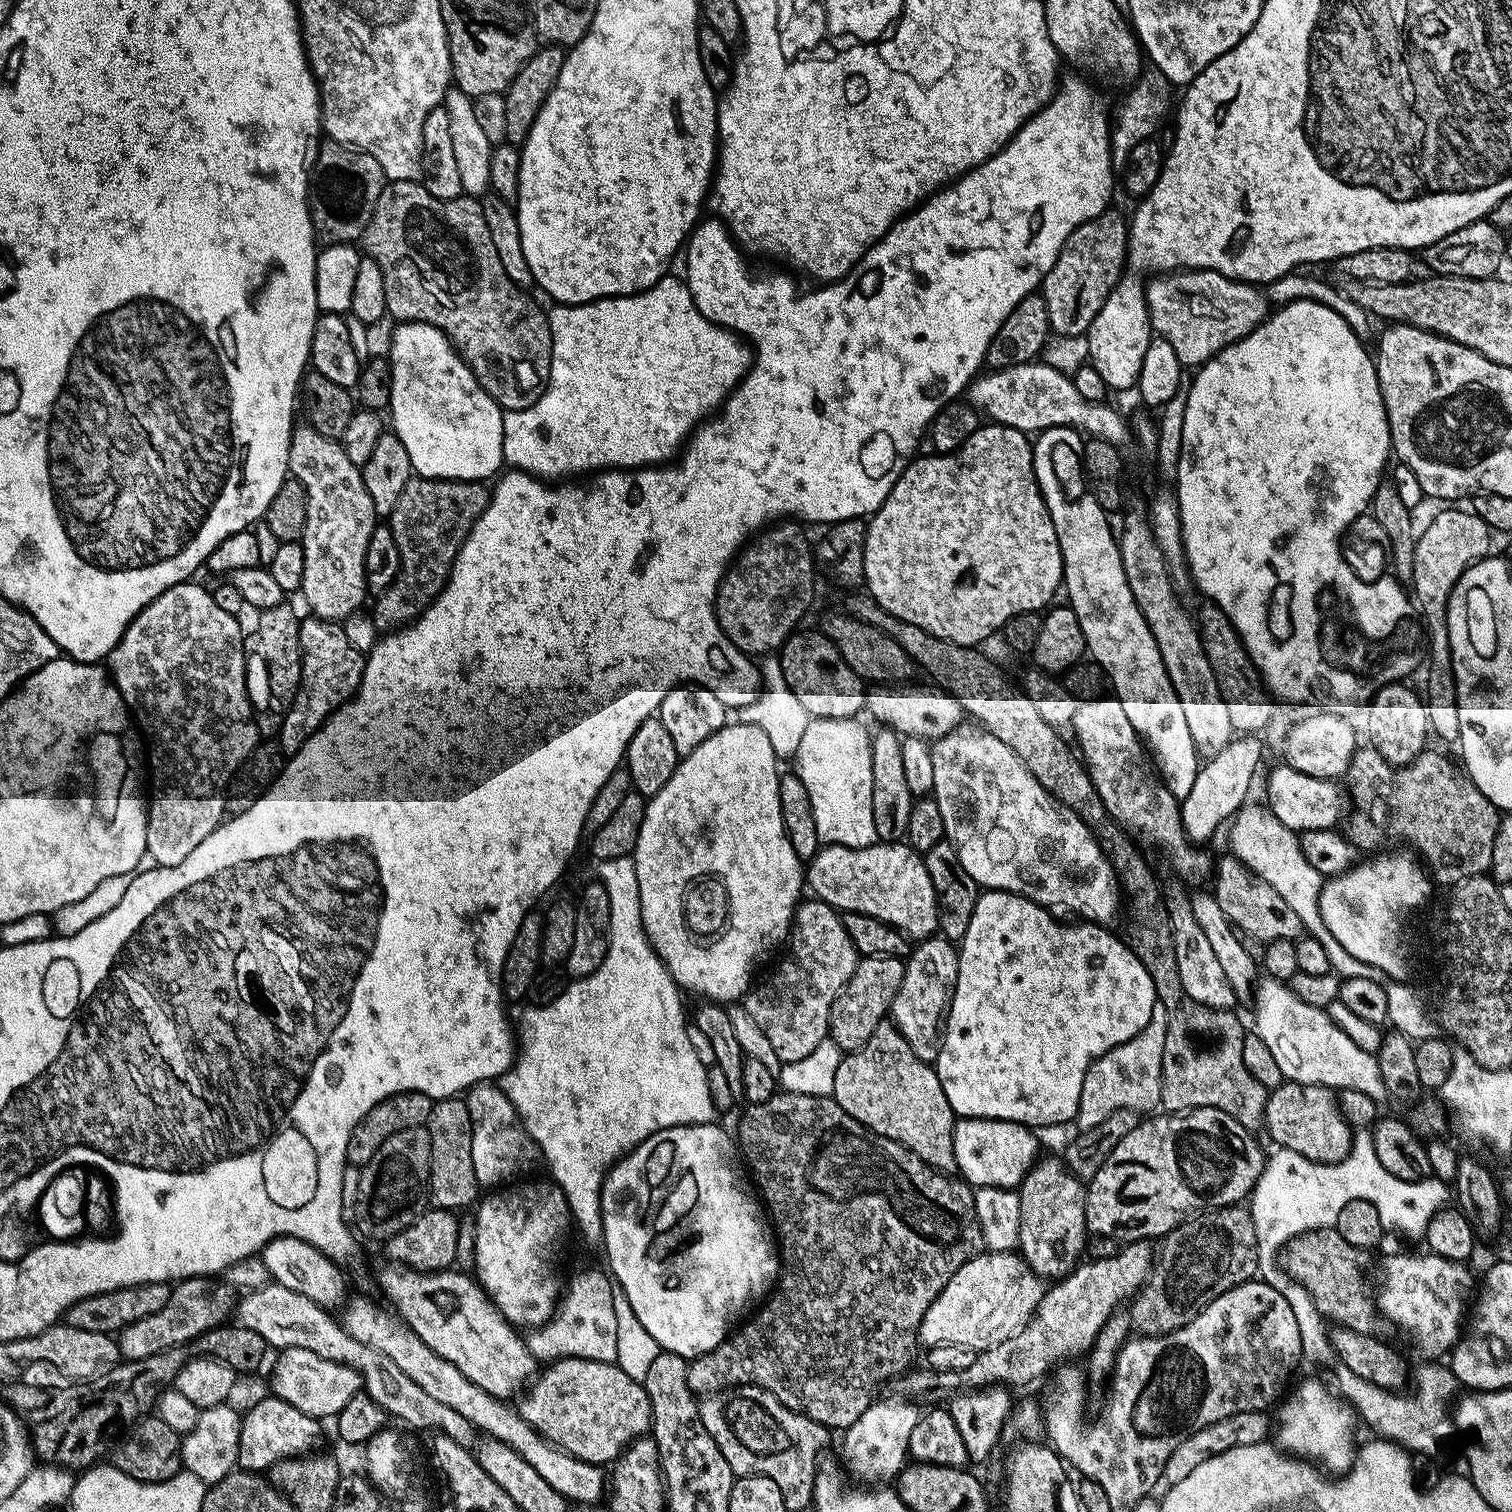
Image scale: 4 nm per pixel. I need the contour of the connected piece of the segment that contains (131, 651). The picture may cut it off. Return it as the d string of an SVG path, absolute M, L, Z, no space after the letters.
M185 582L185 583L183 583L183 584L176 584L176 585L175 585L175 586L173 586L173 587L172 587L172 588L171 588L171 589L170 589L170 590L166 590L166 591L165 591L165 592L163 592L163 593L162 593L162 595L160 595L160 596L159 596L159 597L158 597L158 598L154 598L154 602L150 602L150 603L149 603L149 604L147 604L147 606L146 606L146 607L144 607L144 608L143 608L143 609L142 609L142 611L140 611L140 612L139 612L139 613L138 613L138 614L137 614L137 615L136 615L136 616L135 616L135 617L134 617L134 618L133 618L133 619L132 619L132 620L131 620L131 621L130 621L130 622L129 622L129 623L128 623L128 628L127 628L127 630L126 630L126 631L124 631L124 633L123 633L123 634L122 634L122 638L121 638L121 639L120 639L120 641L119 641L119 642L118 642L118 646L114 646L114 650L113 650L113 651L112 651L112 655L111 655L111 656L109 656L109 657L108 657L108 659L107 659L107 661L106 661L106 664L107 664L107 667L108 667L108 668L109 668L109 669L110 669L110 679L111 679L111 681L112 681L112 683L113 683L113 684L115 684L115 685L116 685L116 689L118 689L118 690L119 690L119 692L120 692L120 696L121 696L121 698L122 698L122 699L123 699L123 700L124 700L124 703L125 703L125 705L126 705L126 707L127 707L127 709L128 709L128 711L129 711L129 713L131 713L131 715L132 715L132 716L133 716L133 717L134 717L134 720L135 720L135 723L136 723L136 724L137 724L137 725L138 725L138 728L139 728L139 724L138 724L138 723L140 723L140 728L141 728L141 729L140 729L140 728L139 728L139 731L140 731L140 732L141 732L141 733L142 733L142 736L143 736L143 732L142 732L142 731L144 731L144 736L145 736L145 738L146 738L146 739L148 739L148 760L149 760L149 762L150 762L150 763L152 763L152 796L151 796L151 792L150 792L150 799L149 799L149 800L148 800L148 801L147 801L147 804L146 804L146 807L147 807L147 809L148 809L148 825L147 825L147 826L146 826L146 846L147 846L147 847L148 847L148 850L147 850L147 855L150 855L150 856L152 856L152 857L154 857L154 859L156 859L156 862L157 862L157 865L159 865L159 867L161 867L161 868L169 868L169 867L170 867L170 866L178 866L178 862L182 862L182 858L186 858L186 854L190 854L190 850L194 850L194 846L198 846L198 842L202 842L202 838L206 838L206 837L207 837L207 836L209 836L209 834L211 834L211 832L212 832L212 831L214 831L214 829L215 829L215 828L217 828L217 827L218 827L218 825L219 825L219 824L220 824L220 823L221 823L221 822L222 822L222 821L223 821L223 820L224 820L224 819L225 819L225 816L226 816L226 813L225 813L225 810L224 810L224 790L225 790L225 788L227 788L227 786L228 786L228 779L230 779L230 778L231 778L231 777L232 777L232 775L233 775L233 774L234 774L234 773L236 773L236 771L237 771L237 770L238 770L238 766L239 766L239 765L240 765L240 764L241 764L241 763L242 763L242 762L243 762L243 761L244 761L244 759L246 759L246 757L248 757L248 756L249 756L249 755L250 755L250 753L251 753L251 752L252 752L252 751L253 751L253 750L255 750L255 749L256 749L256 746L257 746L257 743L258 743L258 729L257 729L257 726L256 726L256 721L255 721L255 719L254 719L254 717L253 717L253 714L252 714L252 703L251 703L251 702L250 702L250 701L248 701L248 687L247 687L247 686L246 686L246 678L245 678L245 677L244 677L244 669L245 669L245 667L246 667L246 657L245 657L245 654L244 654L244 638L245 638L245 633L244 633L244 632L243 632L243 631L241 631L241 632L240 632L240 624L239 624L239 623L240 623L240 622L241 622L241 621L240 621L240 620L239 620L239 619L237 619L237 617L235 617L235 616L231 616L231 615L230 615L230 614L226 614L226 610L222 610L222 609L221 609L221 608L220 608L220 607L218 607L218 606L217 606L217 605L216 605L216 603L215 603L215 602L214 602L214 598L213 598L213 597L212 597L212 593L211 593L211 591L209 591L209 589L208 589L208 588L207 588L207 587L206 587L206 588L205 588L205 589L204 589L204 588L203 588L203 586L202 586L202 585L200 585L200 584L196 584L196 583L197 583L197 582Z

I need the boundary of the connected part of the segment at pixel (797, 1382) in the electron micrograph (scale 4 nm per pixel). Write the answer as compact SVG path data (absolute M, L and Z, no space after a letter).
M778 1090L766 1102L748 1104L745 1109L740 1125L734 1128L734 1139L747 1171L750 1176L752 1171L752 1176L756 1179L759 1199L774 1229L774 1240L778 1245L778 1279L766 1302L759 1305L760 1313L757 1316L749 1315L713 1352L688 1360L686 1382L692 1393L700 1398L711 1392L752 1384L755 1388L774 1394L774 1398L778 1398L782 1406L801 1412L822 1427L843 1430L854 1426L854 1422L858 1422L858 1418L866 1414L866 1410L874 1403L877 1395L875 1392L879 1390L880 1384L895 1376L903 1377L913 1367L912 1359L916 1356L916 1348L918 1349L920 1323L926 1310L930 1310L930 1302L938 1298L946 1282L954 1278L954 1274L964 1263L985 1251L976 1213L976 1193L972 1185L963 1179L934 1170L906 1146L874 1134L866 1126L862 1126L850 1113L842 1110L842 1106L838 1106L838 1102L831 1096L811 1096Z

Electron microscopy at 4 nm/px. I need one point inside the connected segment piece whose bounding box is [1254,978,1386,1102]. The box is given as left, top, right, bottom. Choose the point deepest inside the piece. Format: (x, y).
(1309, 1049)

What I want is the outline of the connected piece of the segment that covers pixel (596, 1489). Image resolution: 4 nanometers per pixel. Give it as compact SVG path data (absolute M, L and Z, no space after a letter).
M355 1296L342 1308L342 1325L350 1338L356 1338L358 1342L378 1350L378 1354L386 1354L386 1358L396 1363L416 1385L422 1386L430 1398L462 1414L462 1418L466 1418L466 1422L470 1422L477 1433L485 1432L485 1437L506 1442L506 1446L522 1454L522 1458L526 1458L526 1462L530 1462L530 1466L534 1466L534 1470L538 1470L538 1474L542 1474L542 1478L546 1478L546 1482L550 1482L550 1486L554 1486L554 1490L558 1490L565 1500L592 1504L600 1495L600 1499L605 1495L606 1472L601 1465L582 1462L549 1444L520 1417L519 1411L511 1403L495 1400L486 1394L486 1390L482 1390L482 1386L474 1386L474 1382L470 1382L470 1378L458 1370L458 1366L446 1362L446 1358L438 1358L438 1354L434 1354L434 1350L430 1350L430 1346L426 1346L426 1342L422 1342L422 1338L418 1338L418 1334L414 1334L414 1330L410 1330L391 1311L386 1312L364 1296Z

